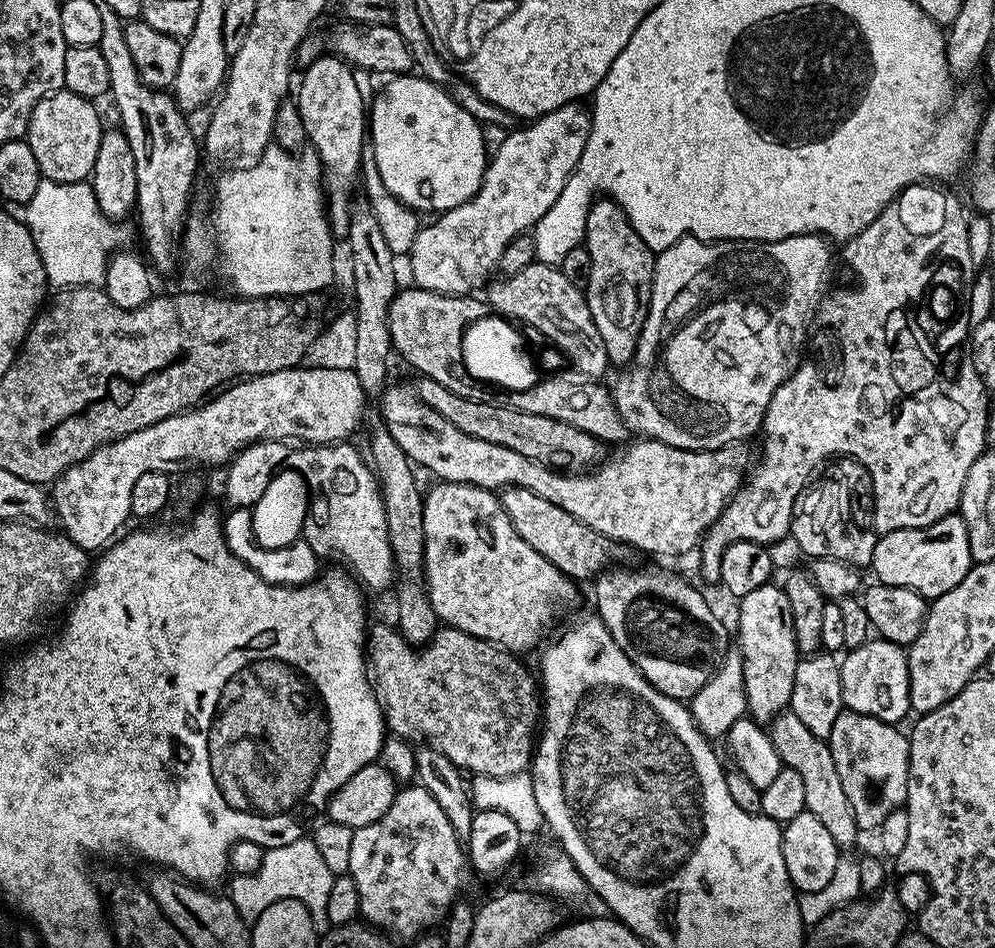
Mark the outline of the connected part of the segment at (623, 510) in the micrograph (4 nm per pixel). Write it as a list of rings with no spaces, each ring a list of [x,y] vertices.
[[[385,387],[382,393],[384,400],[383,423],[390,434],[405,451],[413,465],[425,468],[436,475],[435,479],[449,484],[473,484],[489,490],[503,490],[512,487],[525,487],[541,498],[554,502],[562,510],[572,514],[578,522],[584,523],[591,530],[596,530],[604,537],[616,543],[635,546],[654,556],[674,558],[697,549],[710,525],[721,515],[728,501],[738,492],[749,471],[752,457],[745,443],[729,444],[715,448],[713,451],[687,451],[684,448],[672,447],[668,443],[647,438],[629,443],[625,451],[614,456],[609,455],[599,466],[579,474],[558,472],[547,468],[542,462],[526,458],[506,446],[494,446],[494,442],[482,442],[482,438],[470,438],[462,434],[454,422],[446,422],[442,414],[430,410],[416,397],[415,391],[408,388]]]

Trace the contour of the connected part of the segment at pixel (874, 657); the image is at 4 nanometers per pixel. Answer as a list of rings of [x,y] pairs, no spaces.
[[[877,638],[851,649],[847,655],[845,660],[839,661],[845,709],[899,725],[900,719],[910,712],[907,651],[899,644]]]

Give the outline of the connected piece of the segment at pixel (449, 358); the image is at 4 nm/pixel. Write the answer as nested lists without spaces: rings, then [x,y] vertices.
[[[415,286],[407,287],[397,291],[388,308],[393,351],[418,370],[419,375],[430,377],[452,393],[475,396],[476,381],[463,362],[461,340],[467,326],[493,313],[491,304],[474,294],[450,296]]]

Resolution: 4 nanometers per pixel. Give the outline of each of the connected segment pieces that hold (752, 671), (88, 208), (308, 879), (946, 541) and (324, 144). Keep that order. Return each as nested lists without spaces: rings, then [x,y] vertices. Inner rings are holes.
[[[769,582],[762,586],[758,586],[758,590],[753,590],[752,593],[739,597],[738,604],[740,604],[740,613],[736,616],[736,632],[734,628],[734,640],[735,643],[736,640],[740,643],[740,645],[738,645],[738,651],[740,657],[744,659],[744,685],[746,686],[746,702],[748,703],[747,715],[757,722],[771,722],[791,705],[792,691],[794,690],[794,670],[800,664],[802,659],[802,653],[796,649],[794,626],[792,625],[792,619],[790,618],[790,602],[786,598],[784,589],[779,583]]]
[[[41,179],[38,190],[34,190],[34,198],[23,205],[23,223],[28,225],[28,232],[34,238],[38,254],[42,258],[42,266],[46,270],[46,278],[53,289],[90,288],[103,285],[108,261],[121,247],[124,232],[115,219],[105,216],[98,206],[91,183],[55,184],[53,180]]]
[[[301,838],[290,842],[286,846],[278,846],[277,848],[269,848],[265,851],[262,858],[262,866],[258,866],[256,872],[247,874],[236,874],[231,878],[232,892],[230,891],[230,899],[240,912],[240,917],[245,922],[254,922],[262,914],[262,910],[266,910],[266,906],[270,906],[279,900],[297,900],[306,906],[306,910],[312,916],[312,925],[317,930],[324,930],[329,927],[326,918],[326,901],[330,894],[330,886],[332,885],[333,874],[326,863],[322,860],[322,856],[318,852],[317,846],[312,838]]]
[[[953,514],[925,528],[883,533],[874,546],[870,568],[876,571],[879,583],[912,588],[925,598],[935,598],[958,586],[973,563],[966,522],[959,514]]]
[[[325,54],[317,58],[313,64],[303,69],[304,77],[300,80],[300,89],[296,92],[294,103],[304,127],[304,135],[311,151],[320,159],[322,169],[322,187],[326,197],[326,215],[328,226],[333,237],[347,237],[350,226],[351,210],[354,203],[352,190],[358,186],[358,177],[362,172],[360,155],[366,152],[366,104],[358,94],[358,76],[349,65],[345,64],[339,56]]]

